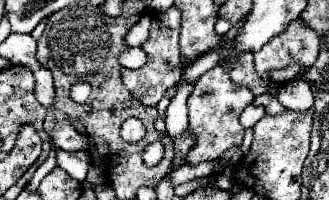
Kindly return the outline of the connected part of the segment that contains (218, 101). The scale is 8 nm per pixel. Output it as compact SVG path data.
M214 67L208 73L204 73L188 99L188 117L190 127L194 135L198 135L198 143L190 151L190 159L186 159L190 165L198 165L204 161L218 159L224 151L230 147L238 147L244 139L244 129L238 121L240 113L254 101L254 93L248 87L236 85L230 75L224 71L224 67Z

